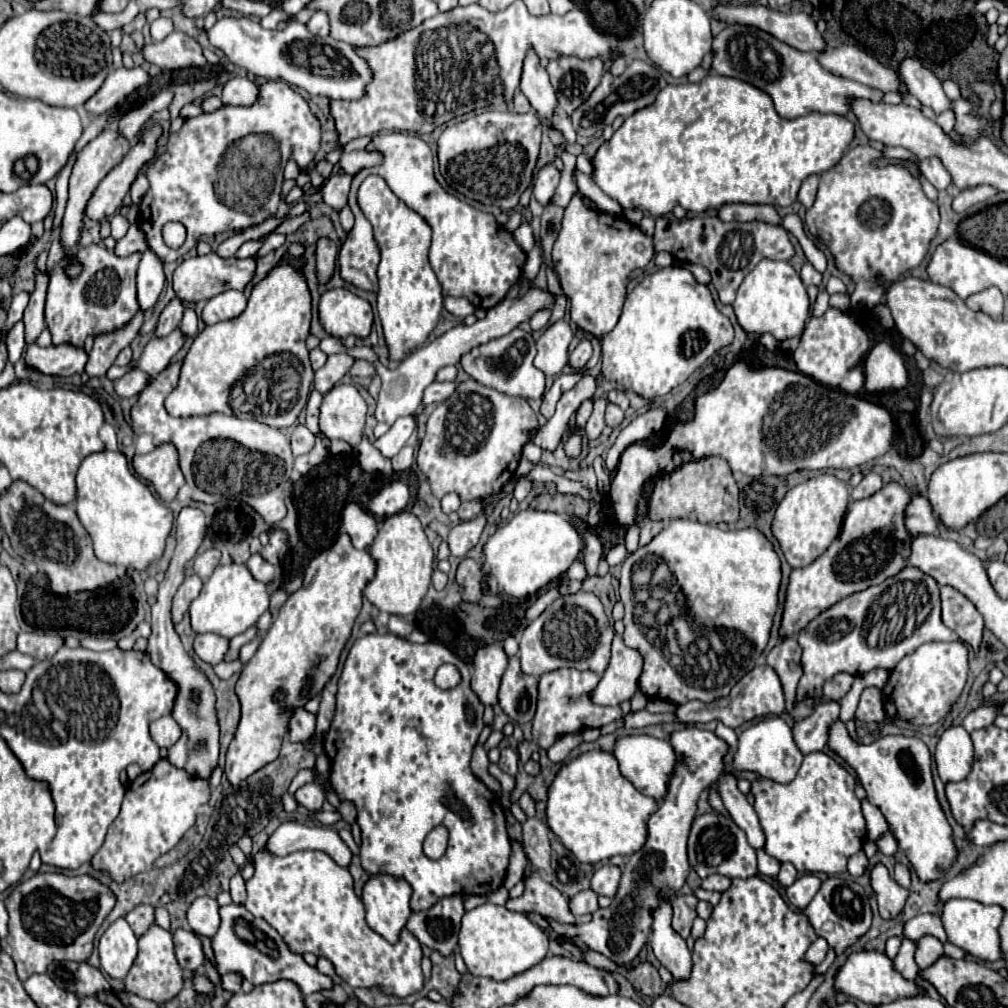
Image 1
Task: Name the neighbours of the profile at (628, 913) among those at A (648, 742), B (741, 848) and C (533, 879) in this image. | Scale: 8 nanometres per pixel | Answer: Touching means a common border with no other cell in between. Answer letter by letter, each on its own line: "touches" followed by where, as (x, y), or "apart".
A: touches (672, 769)
B: touches (687, 842)
C: touches (559, 920)

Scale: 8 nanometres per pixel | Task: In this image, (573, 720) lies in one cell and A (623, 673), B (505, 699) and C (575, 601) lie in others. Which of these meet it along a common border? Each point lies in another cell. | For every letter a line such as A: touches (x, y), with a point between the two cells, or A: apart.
A: touches (595, 702)
B: touches (536, 701)
C: touches (572, 668)

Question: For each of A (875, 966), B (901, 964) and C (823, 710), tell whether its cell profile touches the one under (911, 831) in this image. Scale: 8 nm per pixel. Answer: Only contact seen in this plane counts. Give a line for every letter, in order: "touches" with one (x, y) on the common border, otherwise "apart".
A: apart
B: apart
C: touches (829, 730)

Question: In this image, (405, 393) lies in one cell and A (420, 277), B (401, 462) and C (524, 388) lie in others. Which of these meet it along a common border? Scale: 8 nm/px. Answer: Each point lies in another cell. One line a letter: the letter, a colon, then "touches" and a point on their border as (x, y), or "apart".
A: touches (411, 352)
B: apart
C: touches (487, 342)

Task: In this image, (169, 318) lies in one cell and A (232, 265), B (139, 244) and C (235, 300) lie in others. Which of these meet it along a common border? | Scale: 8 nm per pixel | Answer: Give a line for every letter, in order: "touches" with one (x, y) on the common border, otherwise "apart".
A: touches (181, 301)
B: apart
C: apart

